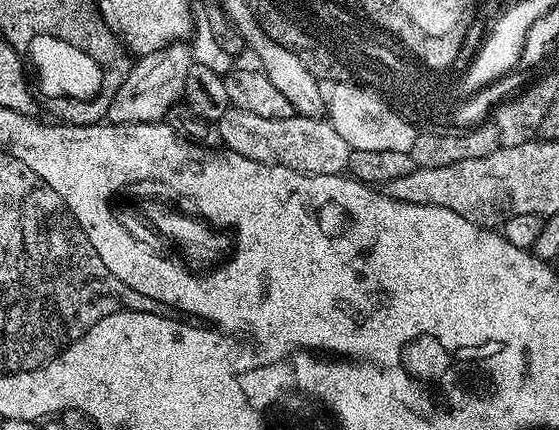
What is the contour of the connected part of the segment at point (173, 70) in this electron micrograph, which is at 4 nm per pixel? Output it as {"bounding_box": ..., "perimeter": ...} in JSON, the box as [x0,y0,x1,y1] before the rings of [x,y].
{"bounding_box":[106,41,192,125],"perimeter":[[[185,41],[171,42],[151,54],[141,55],[131,65],[124,84],[112,96],[112,104],[106,109],[106,118],[113,125],[148,124],[161,122],[166,117],[168,108],[183,101],[184,79],[188,77],[188,68],[192,64],[190,47]]]}

